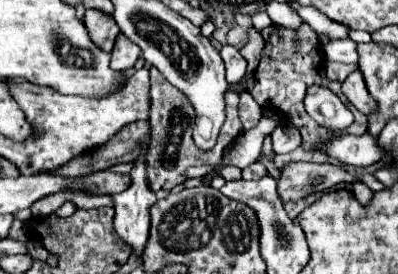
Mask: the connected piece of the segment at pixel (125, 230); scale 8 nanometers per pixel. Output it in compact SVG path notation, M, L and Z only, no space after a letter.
M147 148L143 150L141 158L135 160L135 168L131 170L133 186L129 186L129 190L125 190L121 194L111 196L113 202L115 202L115 232L131 248L131 252L137 258L143 256L143 250L145 250L145 244L147 244L147 238L149 238L149 208L157 202L155 194L149 190L149 186L145 182L145 152L147 152Z

